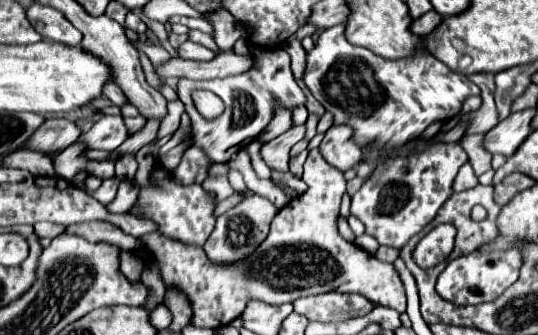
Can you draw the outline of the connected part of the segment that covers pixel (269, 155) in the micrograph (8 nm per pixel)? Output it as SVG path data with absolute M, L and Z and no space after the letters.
M295 125L289 131L281 133L279 137L271 139L269 143L265 143L263 149L261 149L261 155L263 155L265 163L271 169L287 171L287 167L289 167L289 151L303 137L305 137L305 125Z

